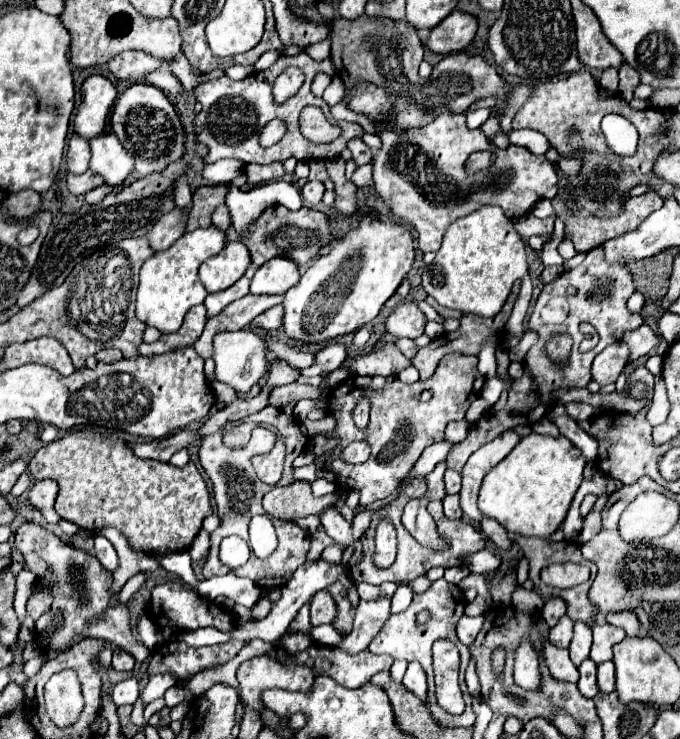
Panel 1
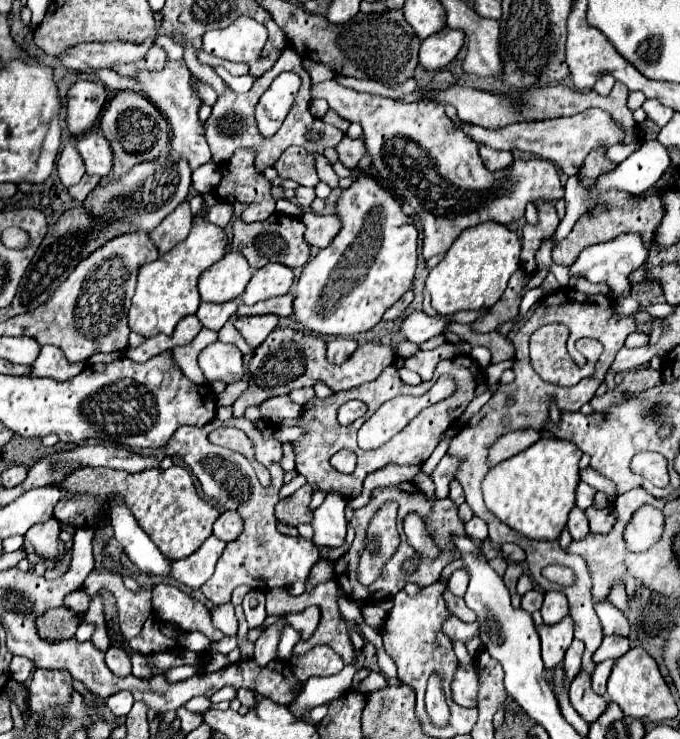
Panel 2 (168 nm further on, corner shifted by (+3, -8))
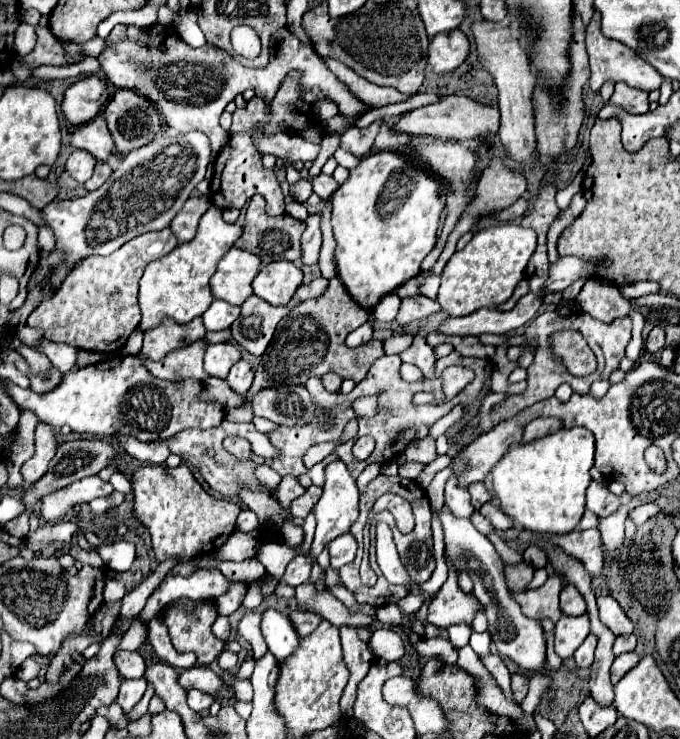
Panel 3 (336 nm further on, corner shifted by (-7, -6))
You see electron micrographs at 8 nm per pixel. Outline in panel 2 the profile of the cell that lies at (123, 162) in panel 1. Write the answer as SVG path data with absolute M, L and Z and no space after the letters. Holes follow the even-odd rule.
M87 132L77 140L77 150L83 156L83 162L87 166L87 174L99 174L107 176L113 162L113 152L109 148L109 142L101 132Z

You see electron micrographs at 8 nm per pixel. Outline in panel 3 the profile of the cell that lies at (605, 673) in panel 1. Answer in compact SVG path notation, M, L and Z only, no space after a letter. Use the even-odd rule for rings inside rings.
M627 652L627 654L617 656L611 666L611 684L617 684L637 662L639 662L639 656L635 652Z

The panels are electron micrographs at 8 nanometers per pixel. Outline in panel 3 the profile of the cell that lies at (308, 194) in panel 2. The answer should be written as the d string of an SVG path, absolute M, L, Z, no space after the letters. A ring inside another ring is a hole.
M301 180L297 186L291 188L291 194L297 202L307 202L307 198L313 194L313 188L311 188L311 182L309 180Z

